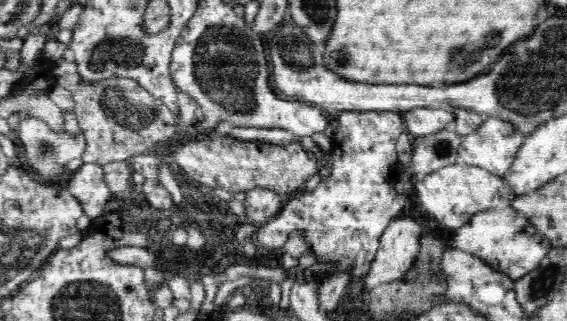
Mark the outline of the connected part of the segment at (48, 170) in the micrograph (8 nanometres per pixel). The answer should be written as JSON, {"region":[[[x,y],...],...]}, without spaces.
{"region":[[[28,115],[19,122],[18,136],[24,145],[28,163],[35,171],[35,179],[48,184],[48,182],[57,182],[63,172],[71,174],[65,164],[73,158],[80,158],[86,147],[84,134],[82,130],[80,131],[76,137],[70,137],[65,130],[55,132],[46,122]]]}

